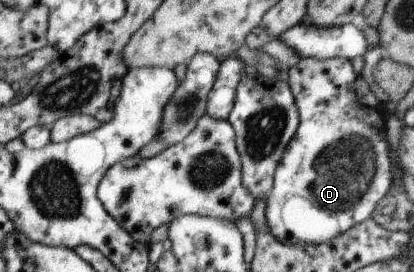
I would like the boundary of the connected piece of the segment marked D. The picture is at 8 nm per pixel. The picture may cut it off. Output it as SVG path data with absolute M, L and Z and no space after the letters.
M301 58L287 69L287 74L300 124L273 170L273 183L265 198L264 216L268 231L278 242L286 246L320 245L368 220L376 204L386 194L392 181L392 163L386 146L384 118L378 110L374 110L378 100L368 90L366 82L352 70L347 58Z

